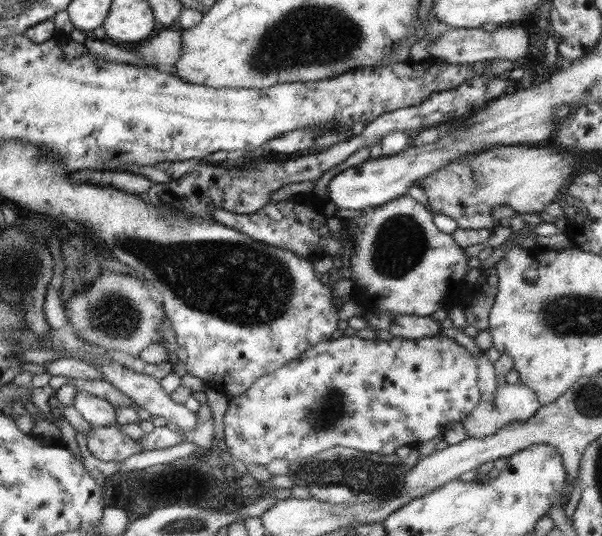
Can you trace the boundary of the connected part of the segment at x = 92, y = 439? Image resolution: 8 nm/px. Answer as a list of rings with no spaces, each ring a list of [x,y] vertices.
[[[108,425],[108,427],[94,427],[86,435],[88,451],[92,457],[100,461],[124,461],[128,457],[134,457],[142,453],[142,445],[138,441],[132,441],[120,433],[120,425]]]

